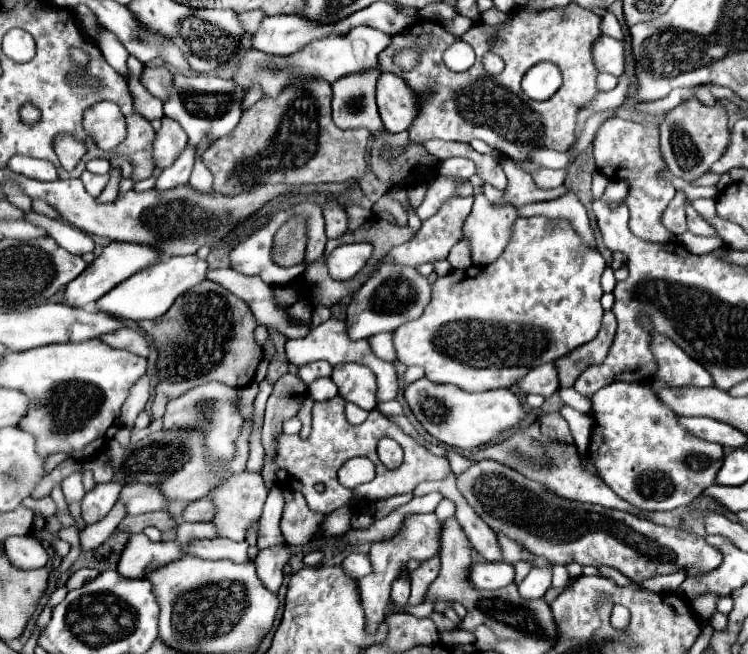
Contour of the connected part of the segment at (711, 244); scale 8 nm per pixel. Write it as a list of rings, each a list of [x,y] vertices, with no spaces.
[[[689,231],[681,235],[679,239],[685,249],[694,255],[704,255],[726,245],[718,236],[704,238],[695,236]]]

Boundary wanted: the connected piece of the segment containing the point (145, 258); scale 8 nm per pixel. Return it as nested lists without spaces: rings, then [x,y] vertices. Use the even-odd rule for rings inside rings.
[[[111,241],[103,253],[87,267],[87,271],[83,271],[83,275],[79,275],[79,279],[73,279],[63,293],[63,303],[69,307],[87,307],[89,303],[95,303],[99,297],[103,297],[105,293],[109,293],[117,283],[125,281],[127,277],[131,277],[133,273],[149,267],[155,259],[159,257],[159,253],[153,247],[147,245],[135,245],[135,243],[121,243],[121,241]]]

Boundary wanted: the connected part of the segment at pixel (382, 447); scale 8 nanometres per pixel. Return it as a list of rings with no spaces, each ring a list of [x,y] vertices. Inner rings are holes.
[[[381,439],[377,447],[377,455],[387,469],[397,469],[403,463],[403,449],[393,439]]]

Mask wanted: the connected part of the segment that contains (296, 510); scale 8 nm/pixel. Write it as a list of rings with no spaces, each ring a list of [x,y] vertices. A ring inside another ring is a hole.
[[[285,489],[283,495],[285,495],[285,509],[279,527],[285,541],[294,546],[303,546],[313,541],[315,535],[319,533],[319,525],[325,515],[315,515],[313,511],[309,511],[299,491]]]

